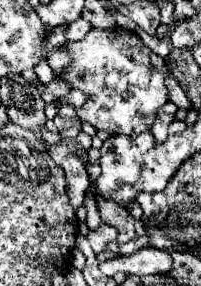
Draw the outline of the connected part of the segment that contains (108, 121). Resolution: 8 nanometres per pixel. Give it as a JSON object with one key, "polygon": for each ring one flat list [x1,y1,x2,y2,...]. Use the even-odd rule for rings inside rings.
{"polygon":[[91,29,81,41,65,43,63,49,71,55,67,69,53,71,71,89,87,95,87,103,77,109,81,121,103,129,109,135,139,135,151,127,155,111,167,103,165,77,169,73,163,57,153,53,135,33,125,29],[125,57,137,57,125,63]]}

